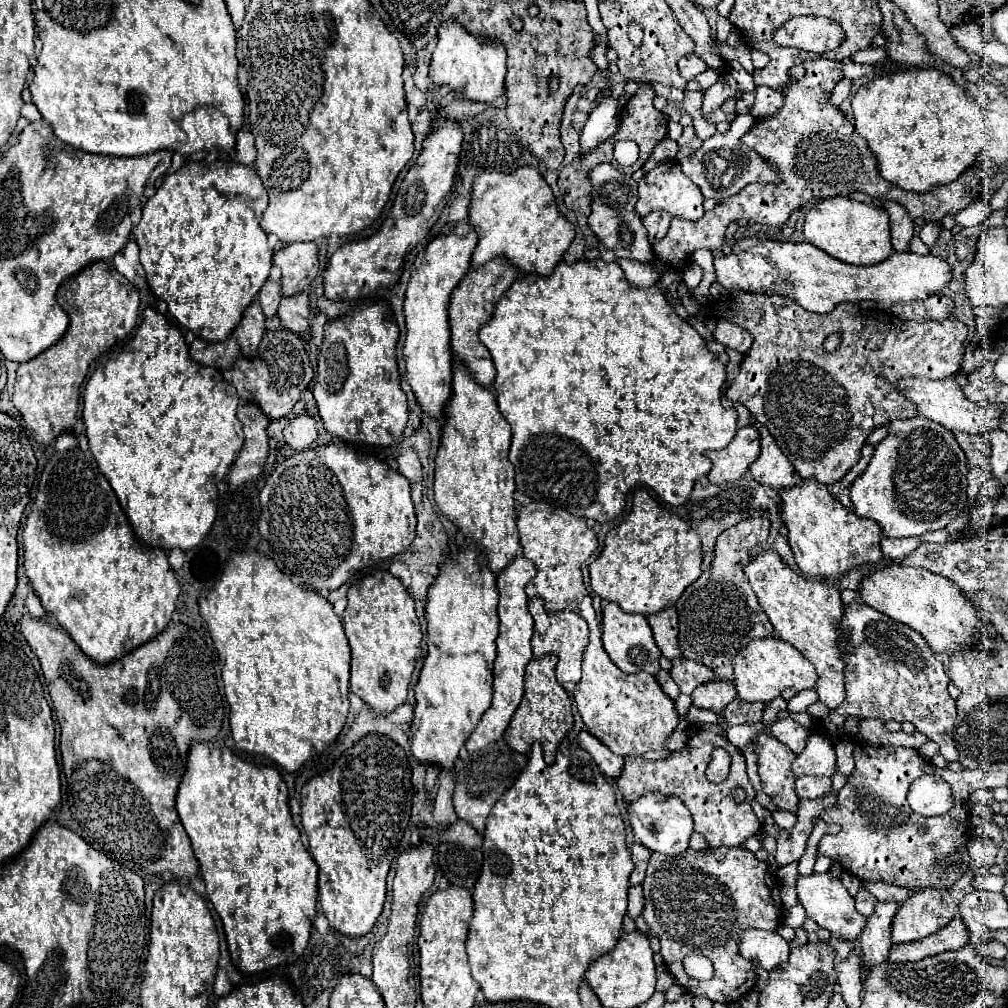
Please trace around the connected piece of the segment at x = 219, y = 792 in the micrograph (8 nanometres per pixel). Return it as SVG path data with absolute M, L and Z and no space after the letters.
M192 742L186 772L178 786L176 808L200 862L208 900L222 918L234 966L246 974L254 974L296 960L308 944L316 916L318 866L302 846L300 832L292 822L288 788L280 772L268 764L236 758L226 746Z

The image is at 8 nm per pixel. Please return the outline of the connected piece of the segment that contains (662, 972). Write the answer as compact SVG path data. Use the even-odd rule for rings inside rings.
M654 956L654 962L656 962L656 968L658 968L658 984L656 984L656 988L664 992L664 990L672 984L672 978L670 978L670 974L668 974L666 966L664 966L662 956Z

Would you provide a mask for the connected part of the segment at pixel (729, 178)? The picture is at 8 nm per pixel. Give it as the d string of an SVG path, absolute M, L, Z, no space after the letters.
M738 114L732 120L732 126L726 134L716 132L712 138L704 140L704 144L698 152L694 152L692 156L688 156L680 162L682 172L690 176L690 180L700 188L700 192L706 198L716 198L718 202L722 202L724 198L734 196L748 184L754 184L754 182L778 184L780 182L780 174L778 174L776 166L770 160L762 158L756 150L752 150L740 142L740 136L744 132L748 132L752 126L754 126L752 114Z

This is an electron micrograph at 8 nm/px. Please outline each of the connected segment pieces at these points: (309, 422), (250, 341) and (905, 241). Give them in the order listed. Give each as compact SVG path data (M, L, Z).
M308 412L298 414L286 428L284 428L284 438L290 448L294 450L304 450L310 448L310 444L316 440L318 430L316 430L316 418L310 416Z
M254 300L246 310L244 310L244 318L240 320L240 324L234 328L234 336L240 342L242 354L252 358L256 354L256 348L266 332L266 316L262 314L260 304Z
M884 202L884 208L890 214L890 236L892 236L894 250L896 252L908 252L910 240L914 236L914 220L898 204Z

